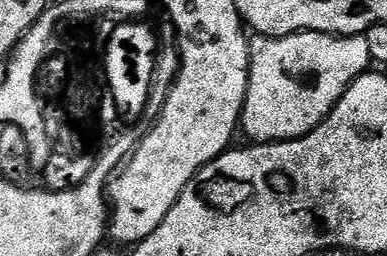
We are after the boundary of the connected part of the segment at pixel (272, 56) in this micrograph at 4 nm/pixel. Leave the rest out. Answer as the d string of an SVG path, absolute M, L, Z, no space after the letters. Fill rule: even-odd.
M296 32L290 36L254 35L249 42L249 85L241 111L240 131L246 132L253 144L298 140L326 120L339 98L343 98L345 91L370 68L371 50L367 50L364 34L333 36L329 32Z

